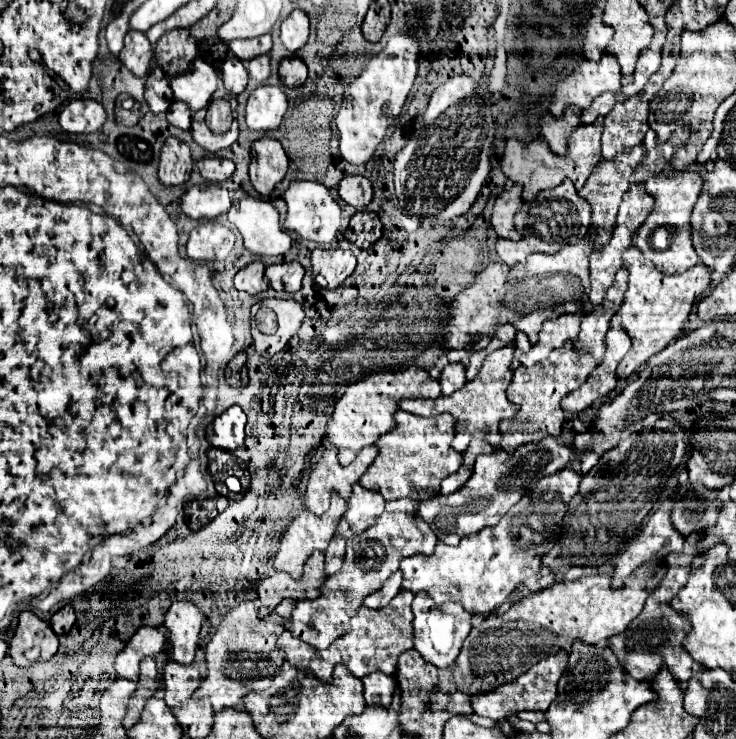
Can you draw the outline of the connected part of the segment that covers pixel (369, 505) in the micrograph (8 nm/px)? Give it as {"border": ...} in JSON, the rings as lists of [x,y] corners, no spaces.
{"border":[[[354,484],[354,490],[362,490],[362,492],[356,492],[356,496],[352,496],[352,500],[356,500],[356,498],[360,498],[360,500],[356,500],[356,504],[348,502],[348,510],[342,516],[342,520],[336,528],[336,534],[334,534],[334,536],[344,536],[346,542],[348,542],[348,538],[366,532],[374,524],[378,514],[384,510],[384,500],[376,490],[368,490],[360,484]]]}

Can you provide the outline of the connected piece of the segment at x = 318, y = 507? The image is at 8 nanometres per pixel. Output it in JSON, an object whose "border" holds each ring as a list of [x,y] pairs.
{"border":[[[332,446],[324,452],[322,460],[310,474],[308,492],[306,492],[306,509],[321,516],[330,506],[332,490],[338,490],[342,498],[350,498],[352,480],[346,468],[338,462],[338,450]]]}

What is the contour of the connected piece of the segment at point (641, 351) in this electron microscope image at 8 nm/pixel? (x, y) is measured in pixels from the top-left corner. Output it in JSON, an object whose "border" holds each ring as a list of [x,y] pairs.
{"border":[[[630,246],[624,252],[622,260],[624,260],[624,266],[630,270],[630,280],[628,280],[624,302],[620,310],[614,314],[610,326],[614,328],[622,326],[632,338],[632,348],[622,358],[616,370],[618,376],[630,376],[650,356],[654,356],[656,352],[662,352],[672,340],[676,340],[682,334],[684,322],[688,320],[696,300],[702,296],[702,292],[708,292],[710,288],[712,270],[700,262],[690,270],[686,270],[684,274],[662,274],[660,270],[656,270],[652,260],[644,258],[644,254],[636,246]]]}

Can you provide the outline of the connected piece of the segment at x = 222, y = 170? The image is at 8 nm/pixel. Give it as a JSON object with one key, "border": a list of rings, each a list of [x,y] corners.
{"border":[[[200,158],[198,168],[200,174],[212,182],[222,182],[234,174],[234,162],[226,158]]]}

